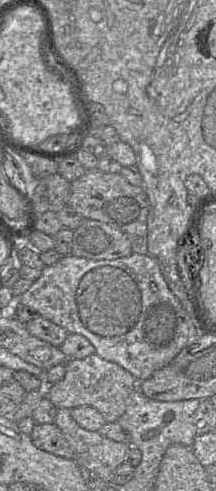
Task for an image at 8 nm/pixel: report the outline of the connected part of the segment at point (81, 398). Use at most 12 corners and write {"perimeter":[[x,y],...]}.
{"perimeter":[[96,353],[68,359],[44,388],[58,409],[117,422],[139,382]]}

